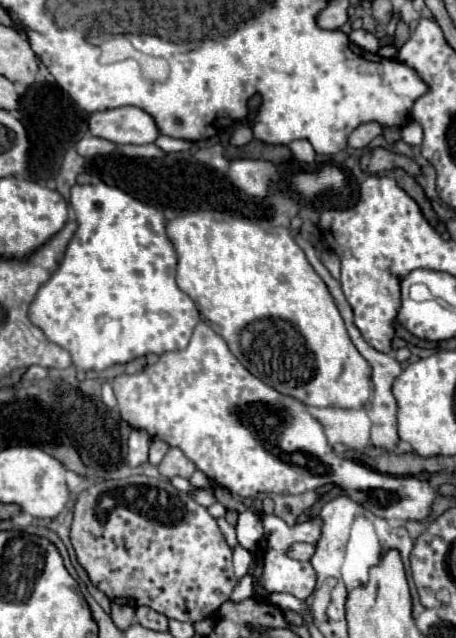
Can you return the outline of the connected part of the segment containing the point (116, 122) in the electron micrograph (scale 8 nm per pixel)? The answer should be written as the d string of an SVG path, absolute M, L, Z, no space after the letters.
M125 106L91 114L89 134L115 144L151 144L159 138L159 128L151 114Z

